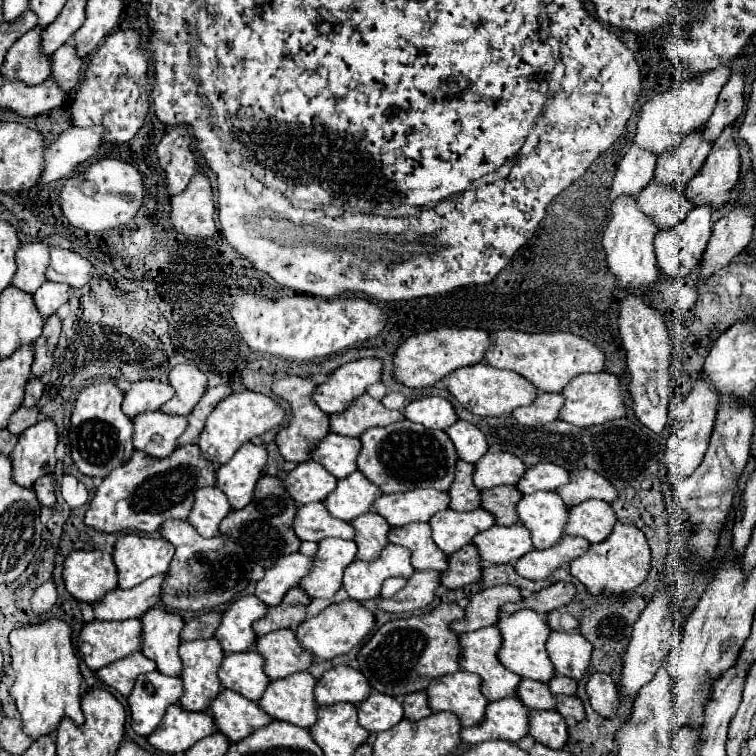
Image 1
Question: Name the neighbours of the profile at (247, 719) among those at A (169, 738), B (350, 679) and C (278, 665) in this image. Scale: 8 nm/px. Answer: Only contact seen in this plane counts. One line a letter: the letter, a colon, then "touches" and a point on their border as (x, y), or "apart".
A: touches (214, 720)
B: apart
C: apart

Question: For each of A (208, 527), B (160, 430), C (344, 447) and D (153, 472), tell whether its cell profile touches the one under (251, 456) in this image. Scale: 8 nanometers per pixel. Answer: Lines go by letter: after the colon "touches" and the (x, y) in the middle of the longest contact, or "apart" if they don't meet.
A: touches (226, 495)
B: apart
C: apart
D: touches (216, 475)

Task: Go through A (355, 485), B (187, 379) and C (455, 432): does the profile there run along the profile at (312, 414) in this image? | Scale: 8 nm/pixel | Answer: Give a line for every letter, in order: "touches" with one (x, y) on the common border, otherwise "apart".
A: apart
B: apart
C: apart

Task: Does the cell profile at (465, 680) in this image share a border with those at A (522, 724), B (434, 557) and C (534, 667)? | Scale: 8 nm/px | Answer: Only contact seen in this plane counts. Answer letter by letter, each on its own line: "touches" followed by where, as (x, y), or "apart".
A: touches (481, 721)
B: apart
C: apart

